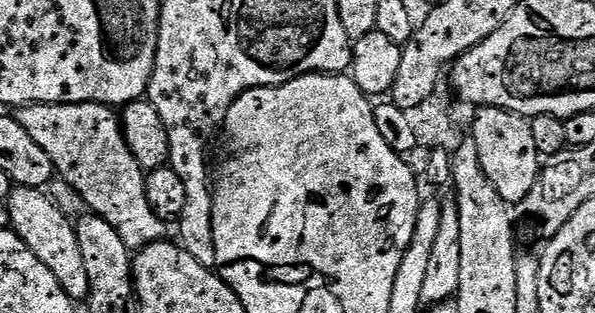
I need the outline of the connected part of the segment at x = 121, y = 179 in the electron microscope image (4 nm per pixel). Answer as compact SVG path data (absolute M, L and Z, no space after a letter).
M82 102L81 104L64 104L63 106L19 106L16 117L20 128L48 152L52 159L57 177L68 180L84 196L87 207L93 213L100 215L124 240L131 252L143 250L148 244L163 241L167 237L167 223L155 212L152 204L148 204L146 191L146 174L142 165L132 156L125 136L122 135L122 123L119 115L109 106L101 106L98 102Z

